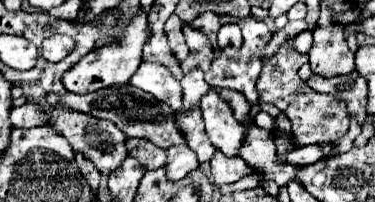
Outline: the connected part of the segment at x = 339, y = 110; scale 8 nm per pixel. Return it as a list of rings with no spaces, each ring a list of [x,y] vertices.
[[[286,39],[278,47],[278,51],[268,59],[268,63],[264,63],[262,73],[256,81],[260,103],[272,103],[284,115],[288,115],[288,119],[292,121],[292,131],[294,131],[294,139],[296,139],[298,147],[314,145],[314,143],[334,143],[348,131],[348,125],[350,125],[346,105],[344,105],[344,101],[336,99],[336,97],[328,97],[328,95],[320,95],[320,93],[312,91],[298,77],[298,69],[302,67],[302,63],[308,61],[308,55],[294,51],[292,43],[294,43],[292,39]]]

